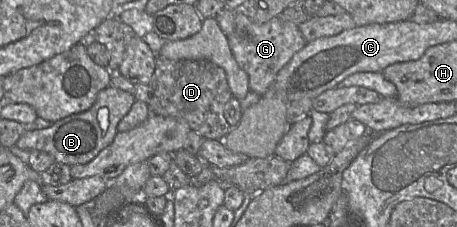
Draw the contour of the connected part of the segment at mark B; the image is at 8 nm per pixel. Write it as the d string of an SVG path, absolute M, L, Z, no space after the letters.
M111 85L101 90L96 102L88 110L70 115L41 130L27 130L17 141L21 150L39 150L51 154L57 163L69 166L86 164L110 145L118 130L120 120L129 112L136 101L134 95Z

